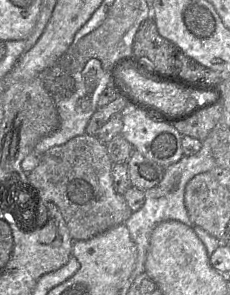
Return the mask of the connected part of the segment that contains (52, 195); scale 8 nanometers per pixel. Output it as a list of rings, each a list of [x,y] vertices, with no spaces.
[[[86,133],[54,146],[41,156],[40,163],[28,173],[27,187],[37,193],[39,214],[47,223],[46,202],[53,202],[62,214],[74,241],[89,240],[124,224],[133,213],[124,196],[113,187],[112,167],[106,144]]]

